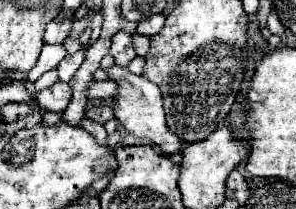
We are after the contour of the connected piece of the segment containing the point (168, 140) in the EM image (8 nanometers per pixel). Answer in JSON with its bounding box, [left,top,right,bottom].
[106,67,180,155]

